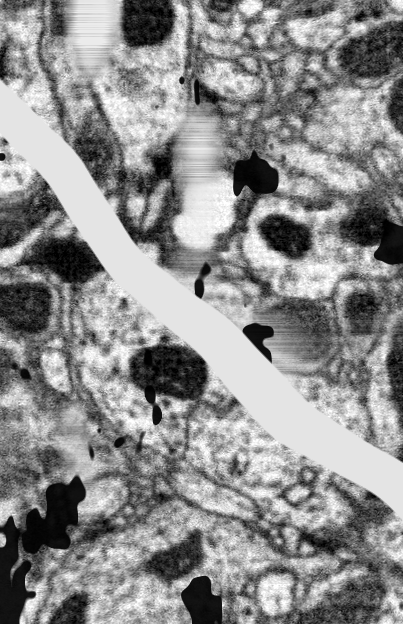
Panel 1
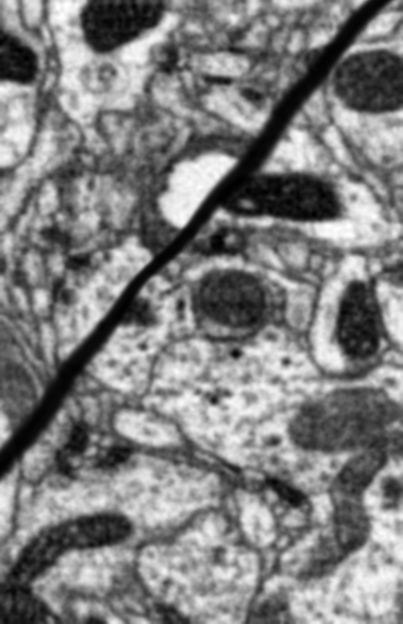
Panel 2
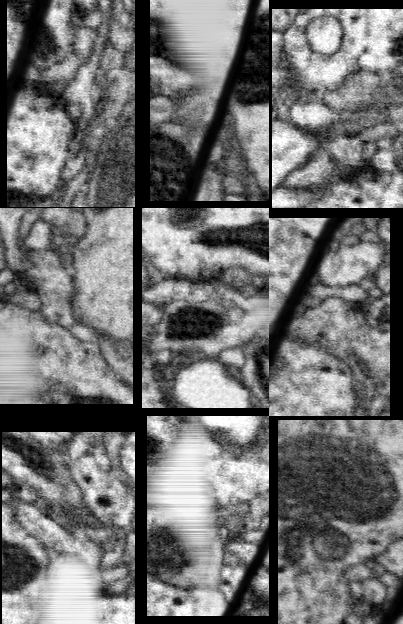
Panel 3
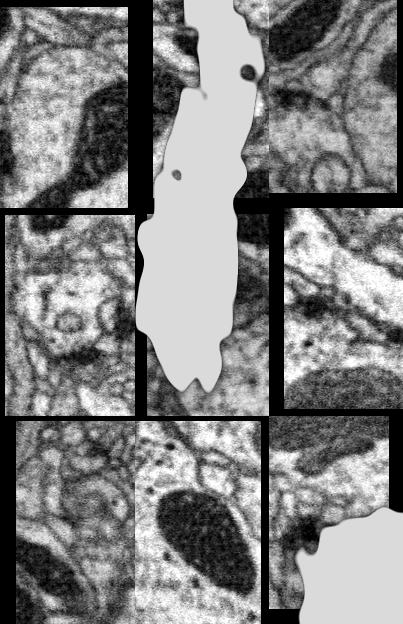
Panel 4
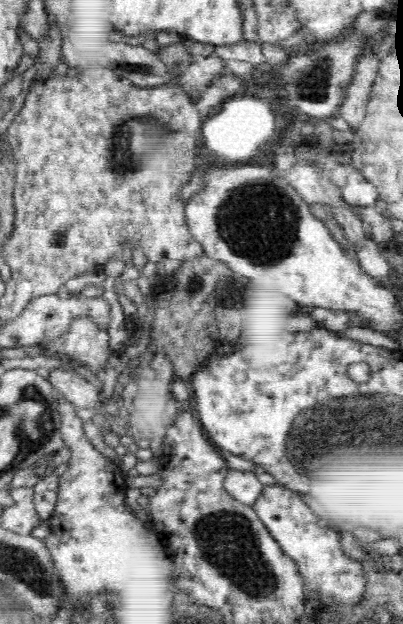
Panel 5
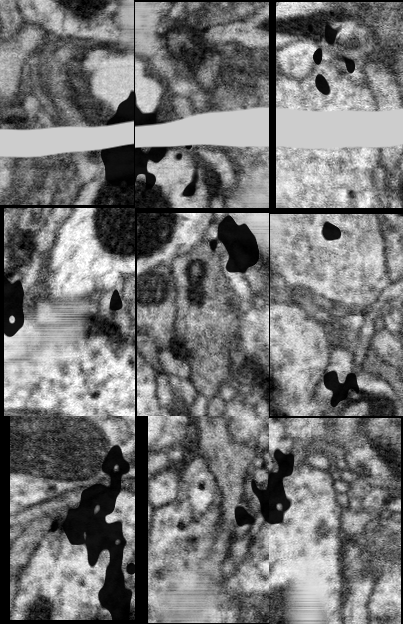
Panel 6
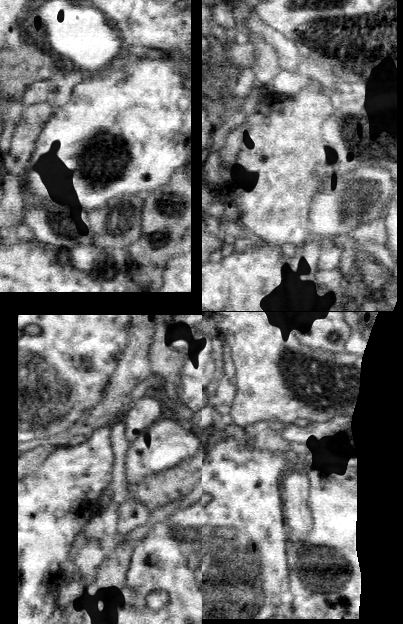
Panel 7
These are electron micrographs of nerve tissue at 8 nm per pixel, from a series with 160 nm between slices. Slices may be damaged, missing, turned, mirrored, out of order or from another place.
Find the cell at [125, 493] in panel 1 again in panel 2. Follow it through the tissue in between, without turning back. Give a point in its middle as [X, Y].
[55, 431]

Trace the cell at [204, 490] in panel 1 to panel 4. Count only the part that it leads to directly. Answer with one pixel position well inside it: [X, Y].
[115, 410]

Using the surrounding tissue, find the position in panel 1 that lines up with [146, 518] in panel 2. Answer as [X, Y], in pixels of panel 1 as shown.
[182, 565]

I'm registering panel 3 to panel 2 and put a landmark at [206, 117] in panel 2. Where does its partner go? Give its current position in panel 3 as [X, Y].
[230, 347]

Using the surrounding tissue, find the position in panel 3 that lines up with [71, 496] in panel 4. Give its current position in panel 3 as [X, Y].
[31, 329]

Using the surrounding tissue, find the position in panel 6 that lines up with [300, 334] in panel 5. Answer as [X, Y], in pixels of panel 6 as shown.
[92, 340]

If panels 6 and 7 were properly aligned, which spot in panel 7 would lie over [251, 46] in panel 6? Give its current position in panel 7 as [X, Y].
[233, 39]

